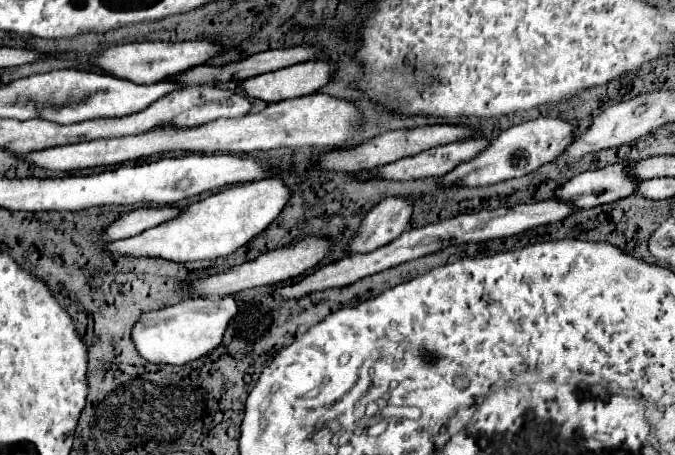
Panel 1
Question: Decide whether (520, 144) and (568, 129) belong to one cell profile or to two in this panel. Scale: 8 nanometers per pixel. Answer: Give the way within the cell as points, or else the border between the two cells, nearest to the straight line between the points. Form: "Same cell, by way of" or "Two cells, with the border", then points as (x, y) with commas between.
Same cell, by way of (526, 129)

